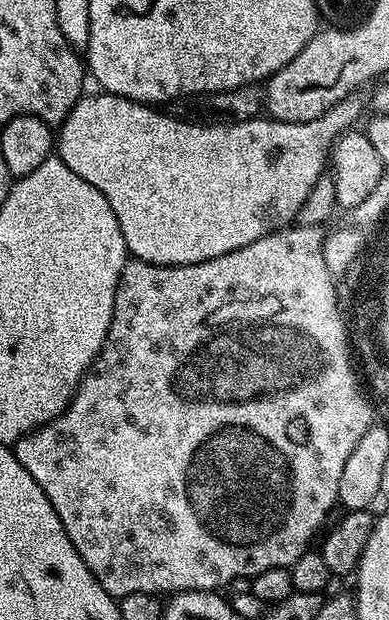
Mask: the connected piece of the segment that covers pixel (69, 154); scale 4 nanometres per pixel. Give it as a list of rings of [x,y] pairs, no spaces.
[[[359,88],[353,90],[348,96],[344,96],[344,100],[340,100],[332,108],[328,108],[328,112],[324,112],[324,116],[320,116],[315,122],[275,122],[269,117],[259,116],[251,122],[228,124],[227,126],[207,126],[205,122],[188,122],[185,117],[175,116],[165,109],[155,108],[145,102],[133,102],[124,96],[105,92],[97,93],[87,93],[79,98],[70,115],[60,123],[60,129],[56,134],[57,157],[61,158],[64,164],[68,164],[68,168],[72,168],[72,172],[76,172],[76,176],[80,176],[80,180],[88,180],[88,184],[92,184],[92,188],[96,188],[104,196],[104,200],[108,200],[108,204],[112,204],[112,212],[116,212],[120,232],[124,232],[124,244],[129,257],[157,266],[200,264],[204,260],[212,260],[216,256],[236,252],[276,230],[289,227],[298,217],[300,204],[304,204],[304,200],[308,200],[308,192],[312,192],[316,180],[324,177],[325,170],[322,169],[327,169],[334,143],[343,134],[353,131],[357,127],[354,125],[358,121],[360,121],[359,123],[363,121],[362,113],[367,113],[368,110],[367,91]]]

